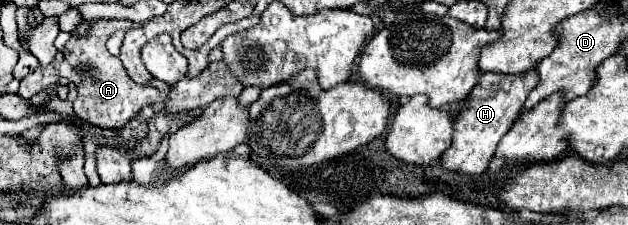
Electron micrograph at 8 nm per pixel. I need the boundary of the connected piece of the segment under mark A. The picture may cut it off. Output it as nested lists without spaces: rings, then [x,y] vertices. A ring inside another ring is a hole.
[[[124,19],[94,21],[92,27],[88,29],[88,35],[84,35],[84,37],[72,35],[70,37],[70,41],[66,43],[66,47],[62,49],[62,53],[56,57],[54,63],[50,63],[48,67],[40,67],[34,73],[30,73],[28,77],[24,77],[20,81],[18,95],[24,99],[30,99],[44,87],[58,83],[60,77],[66,77],[78,89],[78,97],[72,101],[72,111],[78,119],[82,119],[90,125],[96,125],[96,127],[122,129],[128,121],[132,121],[140,113],[140,109],[144,105],[164,103],[168,99],[168,91],[170,91],[170,87],[158,79],[154,79],[150,85],[136,85],[124,71],[124,65],[120,63],[120,59],[108,53],[106,41],[108,41],[110,33],[114,33],[118,29],[128,31],[130,27],[132,27],[132,21],[124,21]]]

